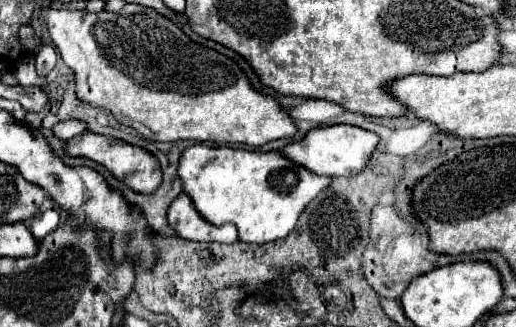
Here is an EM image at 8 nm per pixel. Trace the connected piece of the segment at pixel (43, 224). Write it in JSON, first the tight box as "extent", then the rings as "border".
{"extent":[30,209,60,239],"border":[[[46,209],[46,211],[40,211],[32,223],[30,223],[30,233],[34,235],[34,239],[44,239],[48,233],[52,233],[60,223],[60,215],[56,209]]]}

